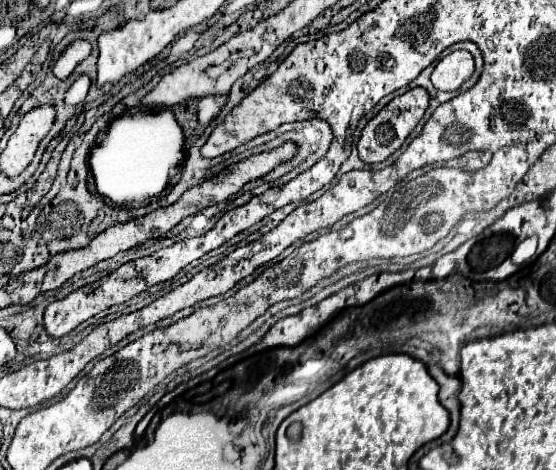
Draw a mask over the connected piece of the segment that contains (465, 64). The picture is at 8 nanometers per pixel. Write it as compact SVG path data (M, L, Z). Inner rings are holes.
M454 51L438 61L432 71L432 85L436 89L452 91L460 89L460 85L472 75L474 59L468 51Z

